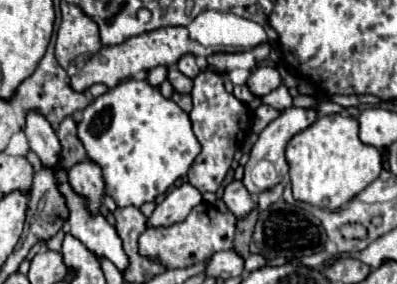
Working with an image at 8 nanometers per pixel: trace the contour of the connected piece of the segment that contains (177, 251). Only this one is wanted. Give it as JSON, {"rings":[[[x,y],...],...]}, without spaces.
{"rings":[[[201,202],[195,206],[183,222],[173,226],[147,228],[139,238],[139,254],[163,262],[167,268],[185,268],[211,258],[219,250],[233,248],[235,216],[231,212],[219,212],[215,206]]]}

